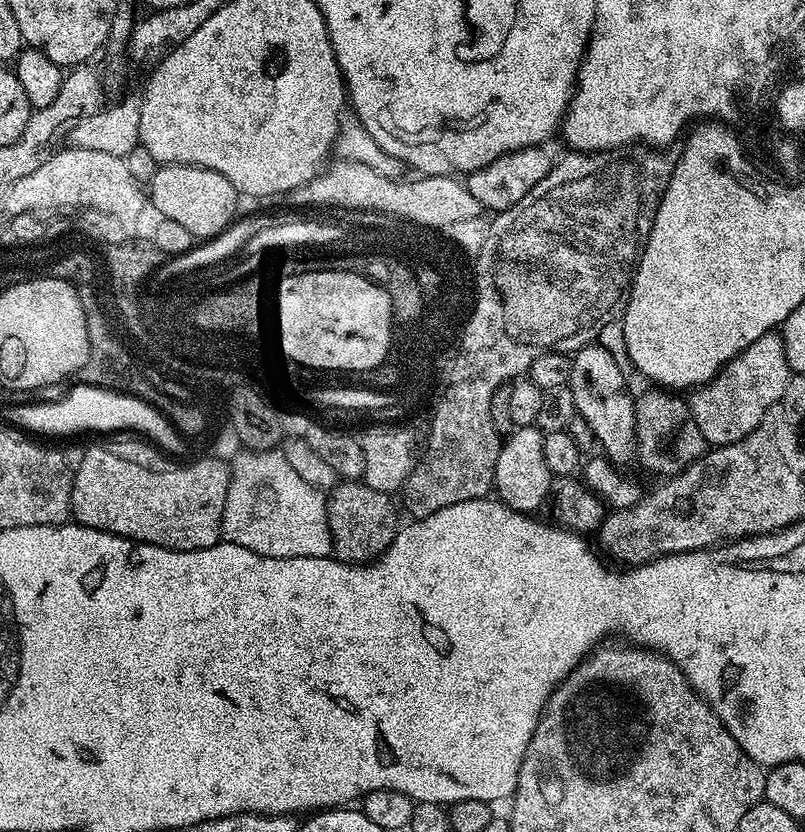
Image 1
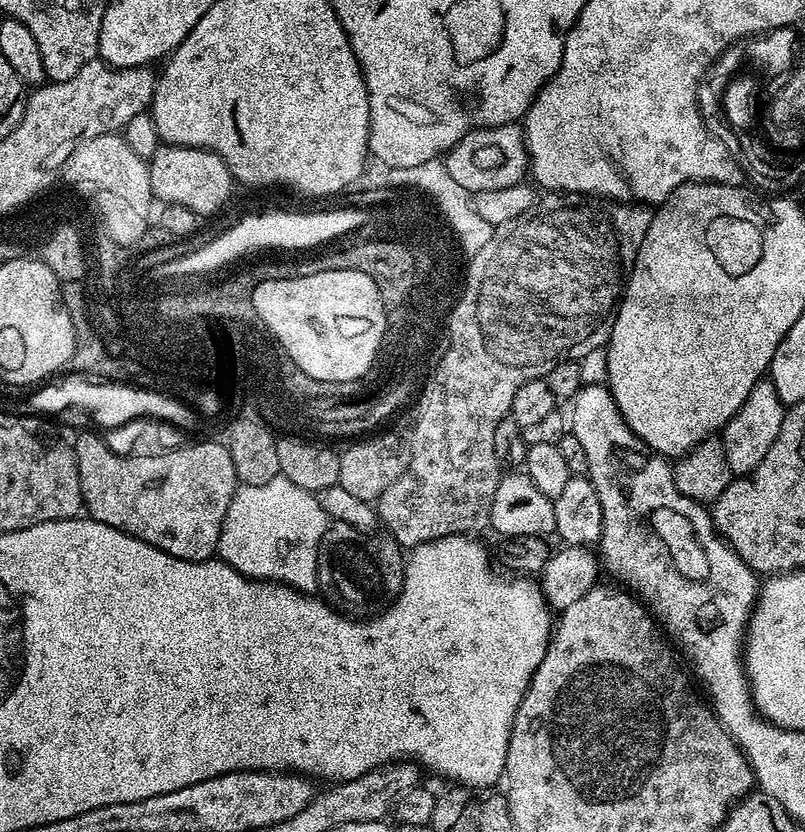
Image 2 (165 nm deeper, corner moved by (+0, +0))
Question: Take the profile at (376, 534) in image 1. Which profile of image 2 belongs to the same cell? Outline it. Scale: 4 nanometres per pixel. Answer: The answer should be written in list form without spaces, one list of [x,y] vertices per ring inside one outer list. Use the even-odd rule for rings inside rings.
[[[332,522],[318,546],[316,582],[319,591],[323,599],[345,614],[371,618],[389,608],[404,591],[405,553],[391,536],[376,535]]]

